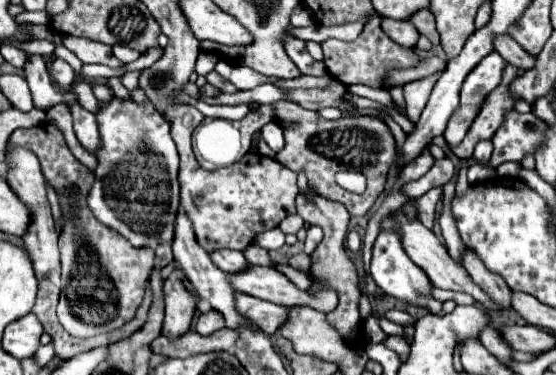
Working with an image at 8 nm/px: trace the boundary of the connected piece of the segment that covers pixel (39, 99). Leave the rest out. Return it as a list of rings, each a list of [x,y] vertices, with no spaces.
[[[33,54],[29,58],[29,62],[25,66],[25,80],[29,84],[29,90],[31,90],[31,96],[33,96],[33,106],[37,110],[47,112],[55,104],[77,102],[77,96],[73,91],[59,94],[53,88],[49,74],[47,74],[47,68],[45,68],[45,60],[39,54]]]

